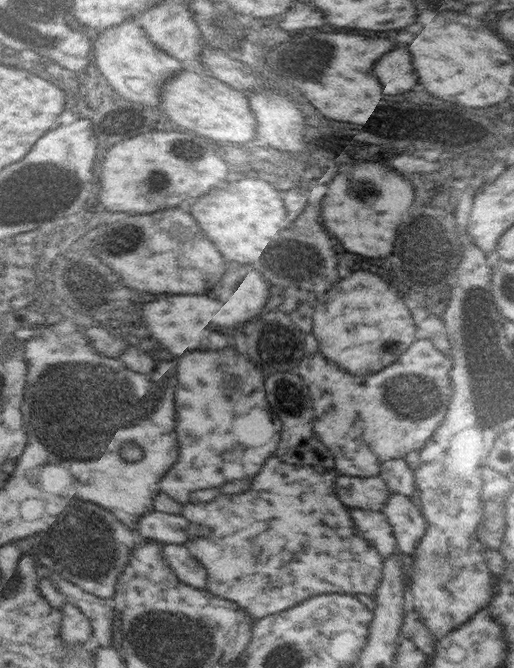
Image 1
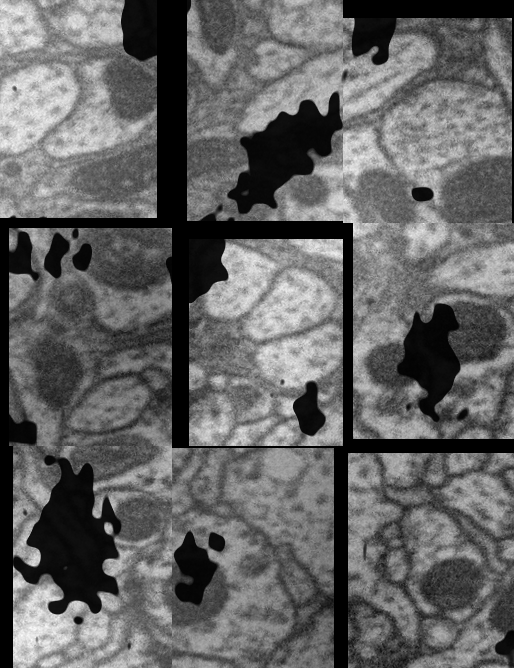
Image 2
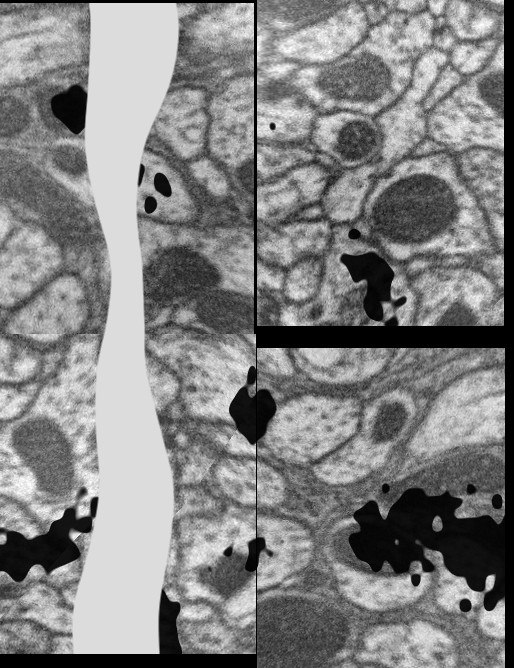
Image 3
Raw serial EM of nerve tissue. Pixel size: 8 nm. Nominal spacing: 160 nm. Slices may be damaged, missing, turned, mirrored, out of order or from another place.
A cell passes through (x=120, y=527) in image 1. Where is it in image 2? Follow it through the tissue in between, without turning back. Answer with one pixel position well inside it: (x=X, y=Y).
(x=448, y=577)

